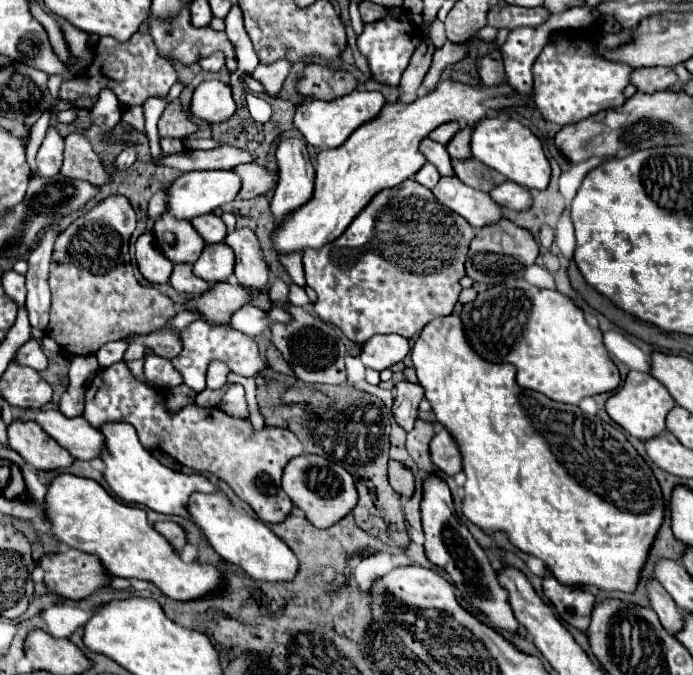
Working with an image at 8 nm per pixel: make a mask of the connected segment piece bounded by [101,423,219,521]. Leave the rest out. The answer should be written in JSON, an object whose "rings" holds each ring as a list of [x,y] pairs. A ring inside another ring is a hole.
{"rings":[[[111,423],[111,425],[103,425],[101,433],[105,435],[105,443],[107,443],[107,449],[101,455],[101,459],[105,463],[105,473],[103,473],[105,481],[109,483],[113,493],[127,503],[145,505],[145,507],[149,507],[161,515],[177,515],[177,517],[193,521],[189,511],[187,511],[187,501],[189,501],[191,493],[195,493],[195,491],[201,491],[201,493],[219,491],[219,487],[215,483],[211,483],[201,473],[189,473],[187,475],[187,473],[181,473],[181,471],[175,471],[175,469],[161,465],[139,443],[139,437],[137,437],[137,431],[133,425]]]}

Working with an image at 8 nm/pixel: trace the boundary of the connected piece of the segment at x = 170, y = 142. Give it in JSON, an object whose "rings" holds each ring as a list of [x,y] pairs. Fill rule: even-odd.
{"rings":[[[161,138],[160,146],[164,153],[181,153],[181,151],[185,150],[182,141],[179,139]]]}

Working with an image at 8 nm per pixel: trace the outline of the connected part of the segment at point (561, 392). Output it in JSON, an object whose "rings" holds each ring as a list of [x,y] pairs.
{"rings":[[[517,279],[515,287],[495,285],[479,293],[471,303],[465,303],[461,309],[461,323],[469,345],[479,357],[489,363],[511,363],[517,367],[517,383],[523,389],[539,391],[553,401],[577,405],[583,397],[597,393],[613,391],[621,377],[615,363],[609,359],[609,353],[603,345],[603,333],[599,327],[591,327],[585,321],[585,315],[559,291],[537,289],[525,279]]]}

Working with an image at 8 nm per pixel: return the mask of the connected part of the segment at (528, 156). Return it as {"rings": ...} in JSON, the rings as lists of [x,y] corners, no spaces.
{"rings":[[[499,117],[481,119],[479,125],[473,127],[471,157],[479,159],[485,165],[491,165],[491,169],[497,169],[501,175],[527,189],[545,189],[549,185],[551,167],[543,153],[541,141],[515,119],[507,121],[501,121]]]}

